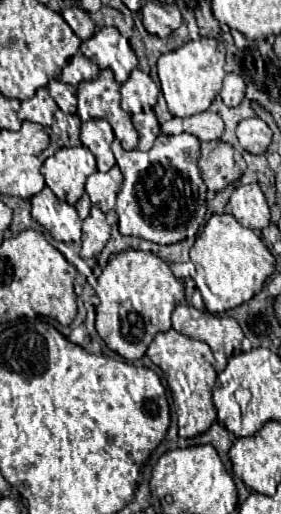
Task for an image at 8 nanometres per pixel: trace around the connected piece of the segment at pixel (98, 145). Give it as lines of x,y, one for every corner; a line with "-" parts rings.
91,119
81,123
81,143
95,155
97,169
101,173
109,171
115,165
115,157
111,151
113,139
113,129
105,119

